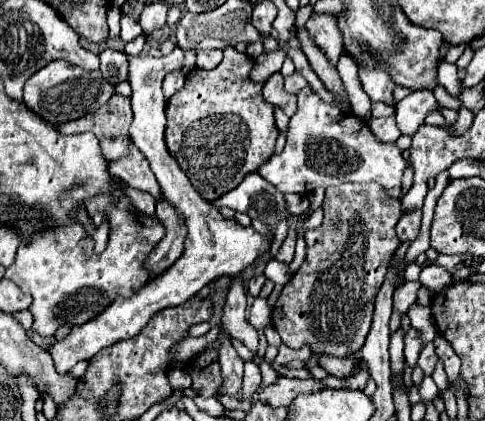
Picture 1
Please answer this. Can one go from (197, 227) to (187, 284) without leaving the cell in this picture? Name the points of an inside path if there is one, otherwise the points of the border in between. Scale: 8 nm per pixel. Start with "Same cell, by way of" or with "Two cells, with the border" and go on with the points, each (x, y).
Same cell, by way of (195, 256)

